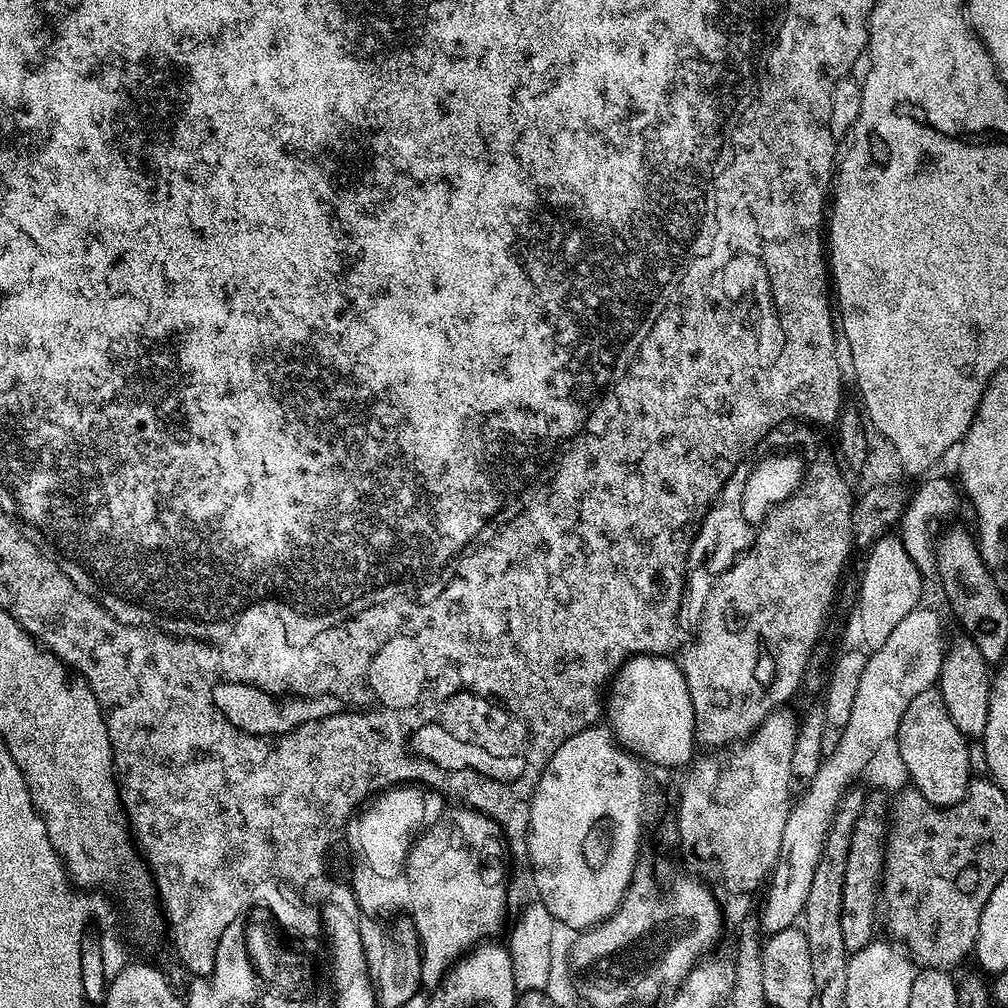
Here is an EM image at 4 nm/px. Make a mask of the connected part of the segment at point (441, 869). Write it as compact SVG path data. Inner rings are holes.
M456 806L453 812L446 813L430 828L416 837L405 862L405 874L410 886L410 919L416 926L416 937L420 940L420 979L425 985L439 985L461 956L475 948L485 937L495 937L492 935L503 926L504 915L508 912L510 852L500 827L488 816L467 806Z

